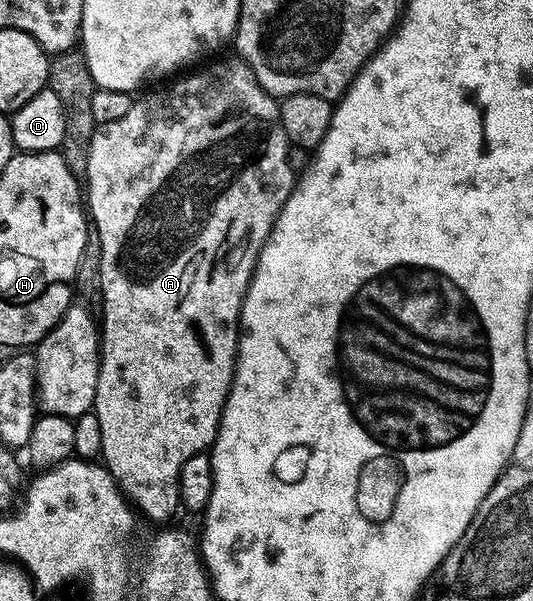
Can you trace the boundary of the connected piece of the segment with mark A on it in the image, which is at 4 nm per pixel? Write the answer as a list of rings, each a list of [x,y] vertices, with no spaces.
[[[239,57],[224,59],[221,63],[212,63],[209,67],[201,69],[197,75],[188,75],[185,79],[180,79],[177,83],[172,83],[169,87],[164,87],[161,91],[152,91],[149,95],[141,94],[133,102],[129,111],[125,113],[119,121],[110,121],[97,126],[92,134],[90,149],[88,150],[88,178],[86,180],[86,211],[94,224],[94,233],[100,238],[100,295],[104,298],[104,319],[102,315],[102,326],[100,333],[100,372],[98,373],[98,385],[96,386],[96,405],[94,414],[98,417],[98,426],[102,429],[102,456],[103,466],[108,468],[110,474],[115,477],[116,484],[121,491],[128,496],[135,508],[145,511],[152,519],[168,519],[175,513],[176,507],[181,506],[180,501],[180,474],[186,461],[190,461],[192,455],[207,452],[211,448],[212,442],[216,440],[216,434],[220,428],[220,418],[224,412],[224,406],[228,400],[228,394],[232,388],[232,378],[236,372],[236,356],[240,350],[240,336],[242,334],[241,311],[244,305],[244,298],[248,293],[248,286],[252,281],[252,275],[256,271],[256,263],[259,261],[260,250],[264,248],[264,242],[268,240],[268,234],[272,232],[272,227],[276,219],[280,216],[280,211],[287,205],[287,201],[292,196],[292,188],[295,187],[298,178],[297,172],[292,172],[292,159],[288,156],[290,144],[286,137],[286,129],[282,129],[280,120],[280,105],[273,96],[270,96],[258,85],[258,81],[252,76],[250,65]]]

